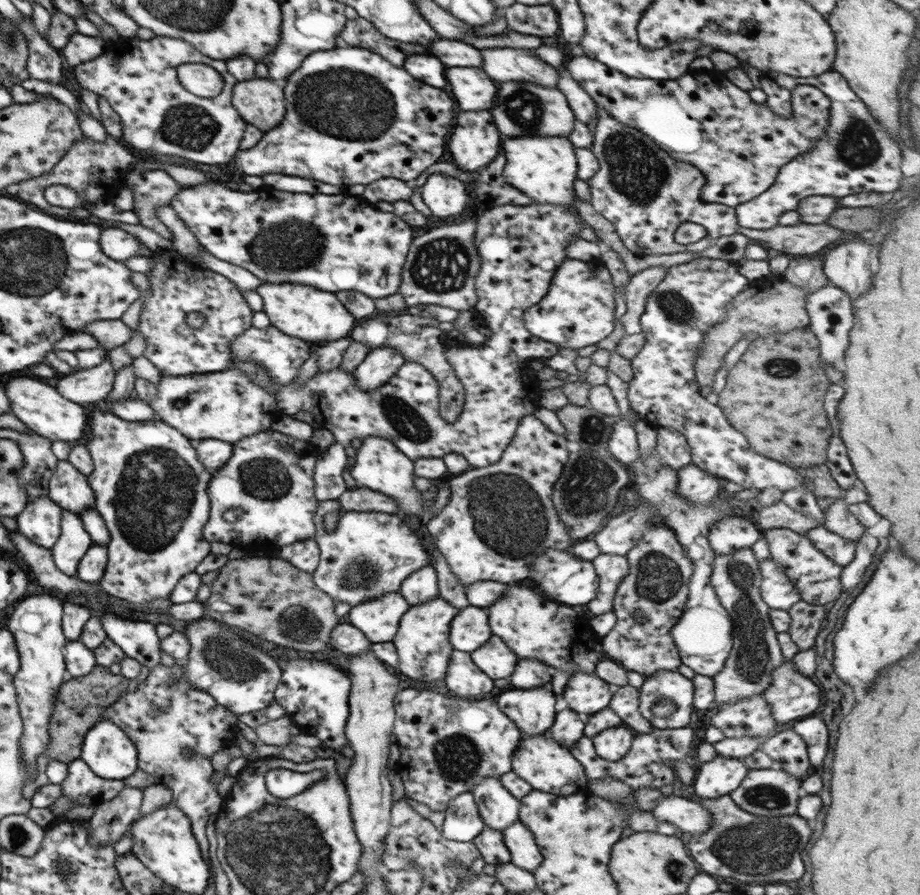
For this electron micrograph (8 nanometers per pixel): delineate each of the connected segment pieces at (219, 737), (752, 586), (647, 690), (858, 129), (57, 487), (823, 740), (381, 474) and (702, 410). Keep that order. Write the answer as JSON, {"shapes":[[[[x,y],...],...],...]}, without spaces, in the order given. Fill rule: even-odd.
{"shapes":[[[[184,659],[175,661],[172,666],[164,666],[156,664],[149,672],[146,678],[137,685],[135,692],[123,692],[121,698],[117,702],[104,709],[104,716],[107,716],[113,724],[117,725],[133,743],[136,748],[136,765],[139,770],[154,776],[163,786],[167,786],[171,791],[172,801],[174,805],[185,813],[189,819],[191,833],[193,839],[199,847],[201,858],[209,867],[209,874],[213,874],[213,869],[209,864],[211,860],[208,858],[208,840],[204,829],[210,814],[218,812],[222,806],[223,798],[217,794],[217,783],[211,782],[209,778],[213,774],[211,766],[212,754],[223,748],[225,740],[233,740],[236,738],[237,715],[217,704],[207,692],[198,691],[197,688],[191,688],[184,679]],[[170,674],[177,679],[177,682],[171,682]],[[189,748],[196,752],[193,757],[183,757],[181,750]]],[[[741,548],[729,554],[717,554],[711,564],[710,584],[719,604],[729,614],[732,621],[732,647],[722,669],[711,677],[714,685],[712,711],[706,710],[708,721],[726,704],[733,704],[744,696],[765,691],[771,684],[771,673],[782,663],[780,646],[775,638],[768,616],[769,607],[760,597],[760,574],[751,548]]],[[[657,671],[644,678],[639,690],[638,712],[659,729],[680,729],[691,720],[693,684],[675,671]],[[669,699],[676,708],[669,716],[655,716],[650,712],[655,701]]],[[[832,70],[809,79],[797,79],[779,72],[759,75],[759,89],[767,99],[764,104],[771,112],[787,118],[792,116],[790,96],[798,86],[808,85],[821,91],[830,101],[825,136],[814,148],[789,160],[776,174],[773,184],[759,196],[735,208],[736,223],[741,228],[768,229],[778,224],[780,214],[796,211],[797,204],[808,196],[829,196],[839,199],[859,192],[893,192],[899,186],[901,172],[900,148],[885,132],[885,128],[868,113],[861,100],[848,88],[839,73]]],[[[66,460],[56,461],[52,475],[48,480],[47,496],[56,502],[62,509],[72,512],[79,516],[86,508],[94,507],[94,492],[88,487],[87,479],[84,474],[77,472]]],[[[814,713],[795,721],[792,730],[804,740],[809,764],[820,767],[828,743],[828,730],[825,723]]],[[[366,436],[361,439],[361,445],[356,449],[355,462],[351,466],[350,475],[357,482],[357,486],[367,487],[375,492],[380,492],[382,495],[387,495],[390,499],[395,499],[398,504],[398,514],[405,516],[421,515],[425,510],[427,502],[420,499],[420,493],[413,487],[411,482],[414,477],[414,462],[409,460],[402,452],[397,450],[397,447],[389,442],[386,438],[380,436]]],[[[696,257],[684,262],[683,264],[678,264],[675,266],[670,266],[665,274],[662,276],[661,282],[655,286],[653,292],[648,294],[647,300],[644,304],[644,311],[641,313],[639,322],[641,327],[641,332],[644,334],[645,342],[643,346],[641,346],[640,351],[635,354],[635,356],[630,360],[632,377],[628,384],[628,389],[626,390],[626,397],[628,400],[628,405],[637,412],[638,418],[649,423],[654,427],[664,426],[667,429],[676,430],[679,434],[683,435],[686,443],[688,444],[690,450],[691,463],[697,465],[697,468],[704,470],[709,473],[711,476],[716,476],[720,480],[726,482],[735,482],[741,488],[755,488],[755,490],[763,490],[764,488],[778,488],[782,493],[786,490],[791,490],[792,488],[797,488],[798,486],[804,486],[807,483],[809,487],[812,488],[811,482],[809,480],[804,479],[798,469],[795,467],[787,466],[786,464],[781,464],[776,460],[765,458],[765,456],[761,456],[761,453],[756,453],[747,442],[747,439],[740,433],[737,432],[737,429],[734,429],[724,418],[724,414],[722,413],[721,408],[717,406],[711,398],[703,398],[699,395],[699,385],[697,379],[692,377],[692,360],[698,355],[698,352],[703,348],[703,340],[704,334],[711,328],[715,327],[717,323],[720,323],[724,319],[724,308],[727,307],[729,300],[731,300],[735,295],[739,294],[741,291],[745,290],[747,286],[749,286],[751,282],[749,282],[737,269],[735,262],[725,261],[725,260],[717,260],[710,259],[709,257]]]]}

